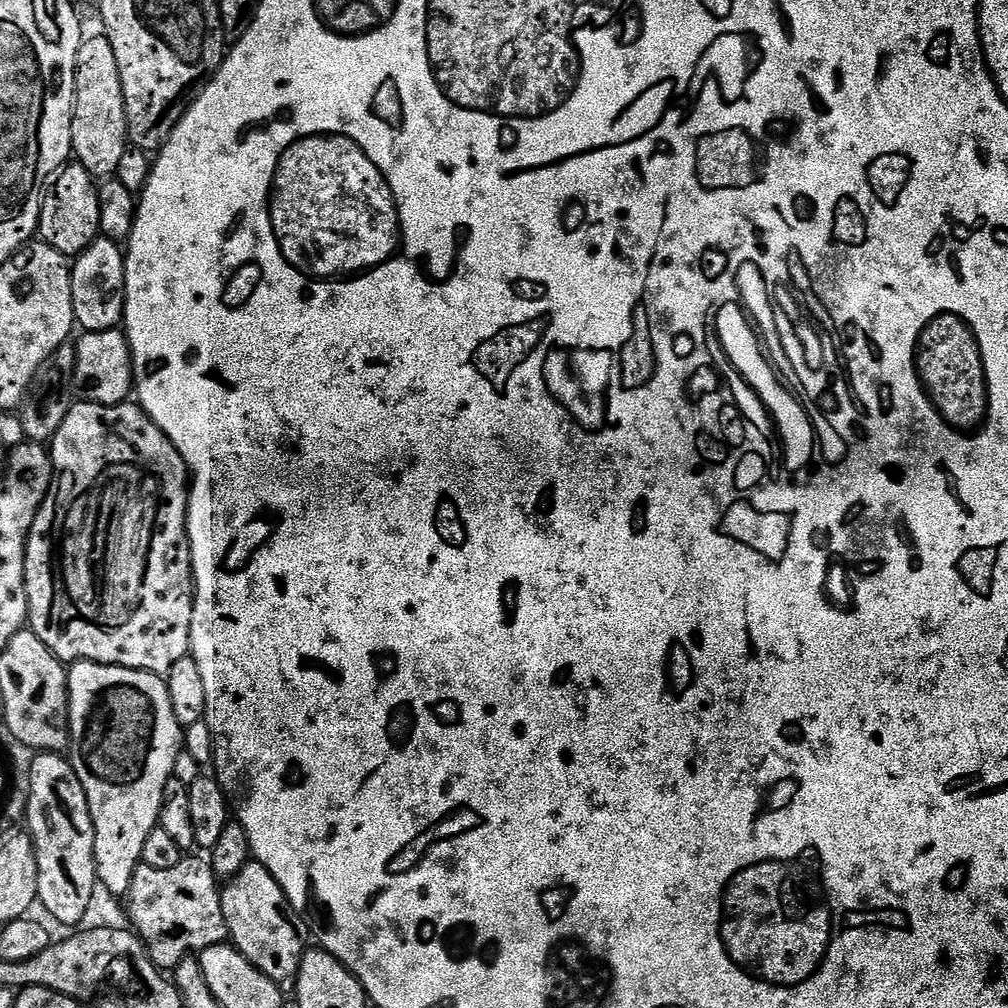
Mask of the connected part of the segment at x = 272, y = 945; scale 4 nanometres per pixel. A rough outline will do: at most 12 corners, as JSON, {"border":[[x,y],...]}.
{"border":[[256,859],[220,888],[231,943],[292,986],[306,951],[282,886]]}

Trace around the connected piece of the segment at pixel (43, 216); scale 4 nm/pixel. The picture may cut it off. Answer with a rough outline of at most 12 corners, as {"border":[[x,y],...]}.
{"border":[[56,173],[41,199],[39,239],[76,258],[100,235],[97,181]]}

